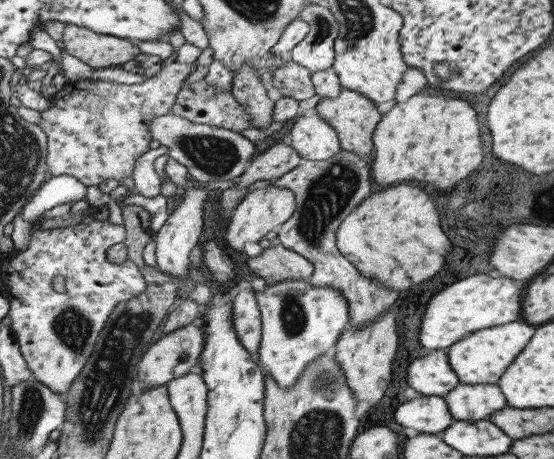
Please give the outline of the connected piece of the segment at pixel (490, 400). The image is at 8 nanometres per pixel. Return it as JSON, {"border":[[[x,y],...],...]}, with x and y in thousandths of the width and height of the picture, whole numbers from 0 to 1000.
{"border":[[[827,834],[823,843],[809,852],[809,861],[801,858],[801,878],[805,878],[816,913],[859,913],[859,908],[877,913],[884,900],[910,887],[910,865],[895,839],[838,839],[838,834]]]}

